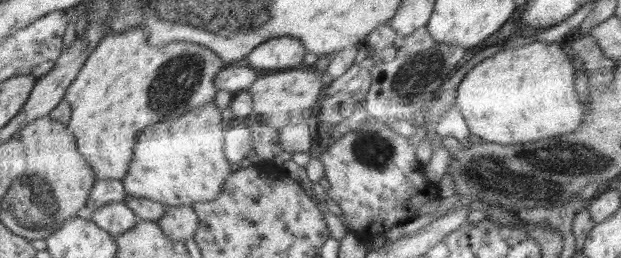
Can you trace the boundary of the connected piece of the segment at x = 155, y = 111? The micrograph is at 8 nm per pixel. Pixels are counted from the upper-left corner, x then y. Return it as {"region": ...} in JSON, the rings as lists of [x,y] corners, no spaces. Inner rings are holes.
{"region":[[[140,26],[125,32],[107,33],[88,56],[64,97],[71,108],[71,118],[66,126],[75,136],[77,150],[84,156],[84,161],[91,165],[95,179],[122,181],[128,173],[133,147],[144,127],[160,121],[172,121],[196,107],[212,103],[218,91],[214,78],[224,66],[226,62],[222,61],[216,52],[194,42],[171,41],[163,46],[150,47],[147,33]]]}

